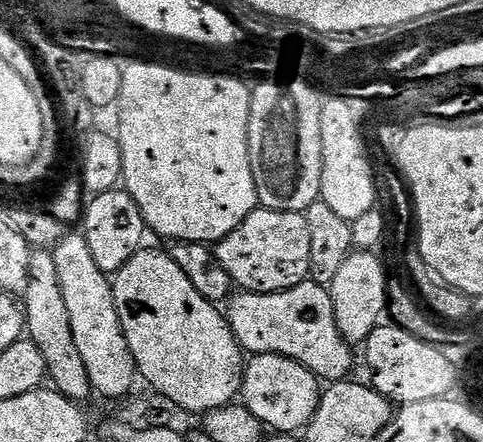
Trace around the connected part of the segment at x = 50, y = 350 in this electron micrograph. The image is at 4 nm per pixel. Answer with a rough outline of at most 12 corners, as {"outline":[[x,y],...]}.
{"outline":[[32,251],[25,332],[47,380],[73,401],[93,396],[73,342],[57,262]]}

